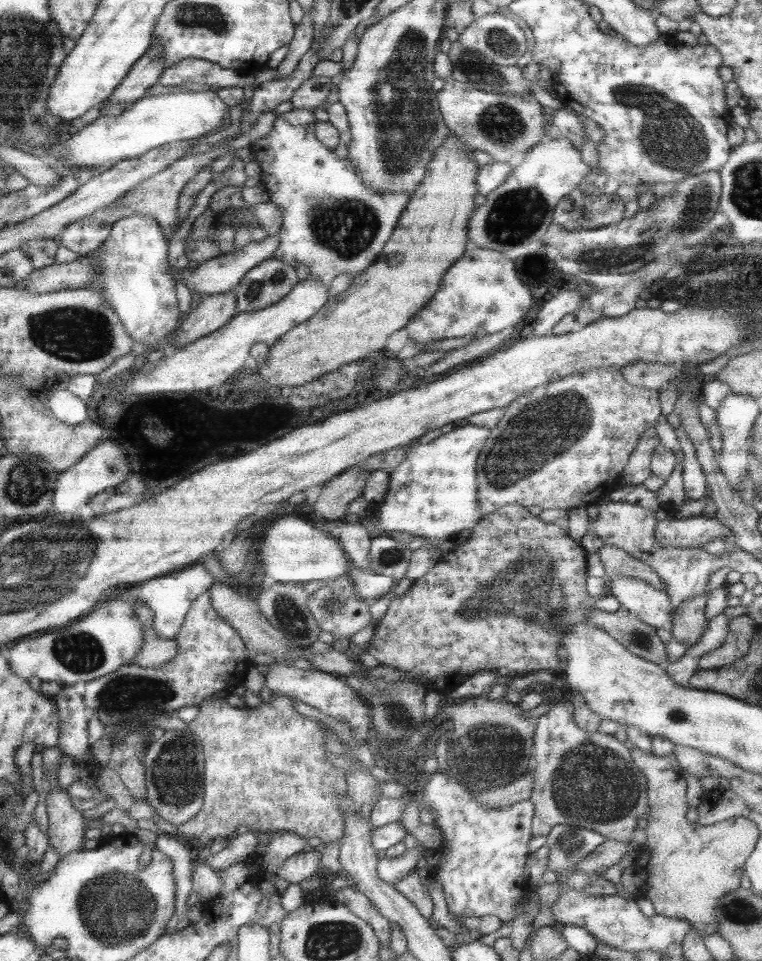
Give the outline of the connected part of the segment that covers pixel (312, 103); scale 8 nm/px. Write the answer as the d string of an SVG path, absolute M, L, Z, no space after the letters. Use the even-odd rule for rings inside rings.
M309 77L291 93L288 101L295 110L312 110L317 106L322 106L331 89L336 90L331 78Z

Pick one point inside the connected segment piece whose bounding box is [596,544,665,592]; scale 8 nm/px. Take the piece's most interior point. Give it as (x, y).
(615, 562)

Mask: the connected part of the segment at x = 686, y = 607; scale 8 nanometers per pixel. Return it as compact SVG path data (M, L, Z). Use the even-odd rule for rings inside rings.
M704 591L675 606L669 630L671 639L679 644L685 644L685 646L698 642L707 625L704 615L706 600L707 592Z

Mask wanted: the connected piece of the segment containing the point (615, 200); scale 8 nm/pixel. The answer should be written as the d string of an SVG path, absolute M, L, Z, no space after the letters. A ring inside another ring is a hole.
M583 177L573 190L558 201L550 223L557 224L561 227L561 230L581 231L596 230L620 222L624 217L624 203L615 193L605 194L603 188L597 189L593 184L593 180L589 181L587 177Z

